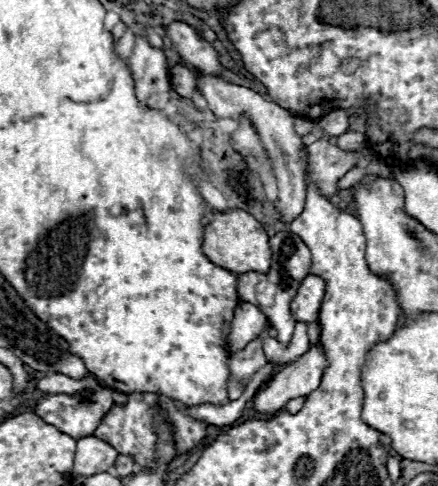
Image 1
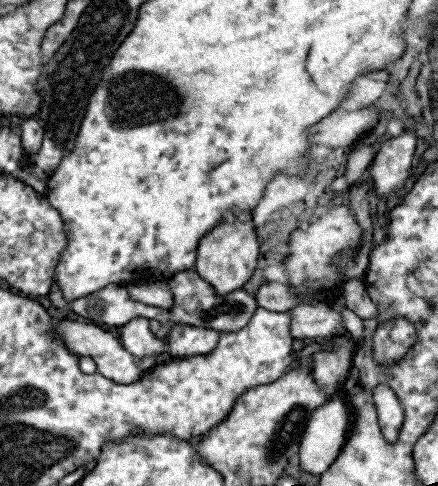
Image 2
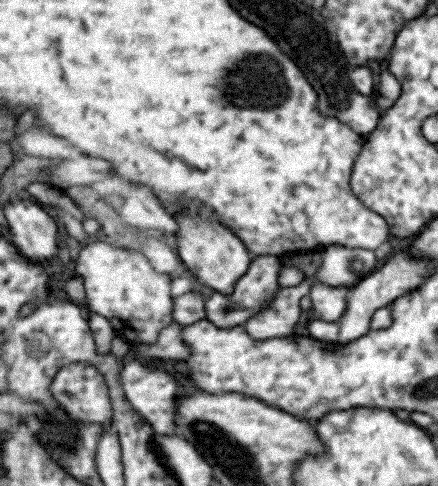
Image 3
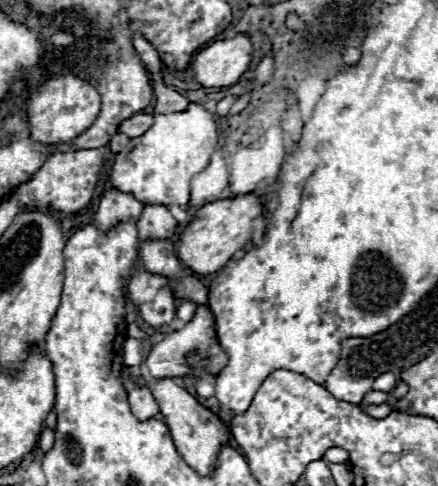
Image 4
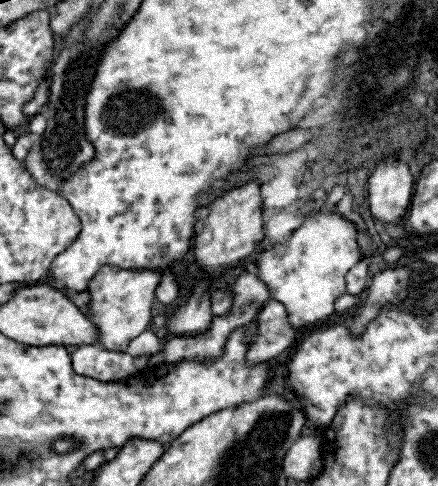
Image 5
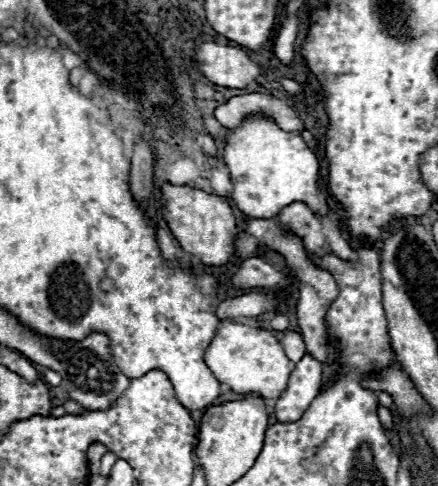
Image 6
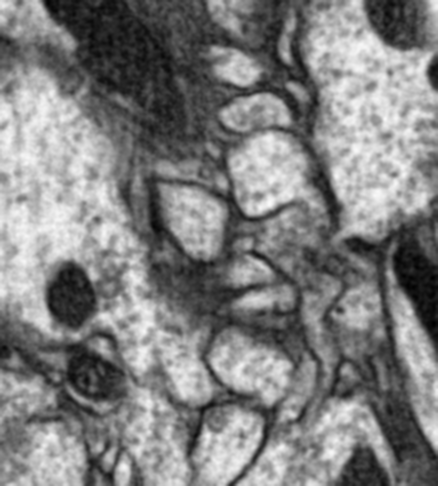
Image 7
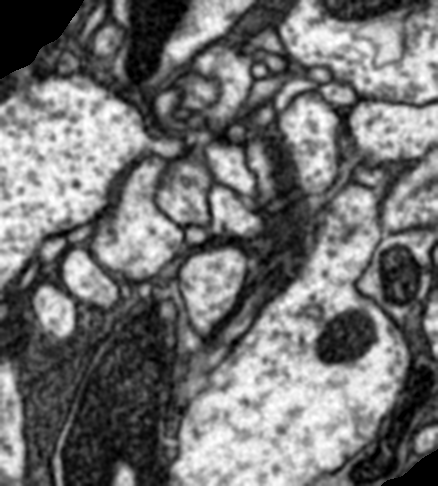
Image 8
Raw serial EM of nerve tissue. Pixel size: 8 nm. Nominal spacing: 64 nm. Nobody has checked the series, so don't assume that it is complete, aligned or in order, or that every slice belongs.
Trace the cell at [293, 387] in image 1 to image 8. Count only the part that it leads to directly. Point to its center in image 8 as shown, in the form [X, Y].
[382, 130]

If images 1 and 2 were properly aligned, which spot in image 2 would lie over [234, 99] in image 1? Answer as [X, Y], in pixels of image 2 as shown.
[360, 210]

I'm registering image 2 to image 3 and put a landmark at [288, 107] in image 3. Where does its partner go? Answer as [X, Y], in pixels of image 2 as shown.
[110, 136]

